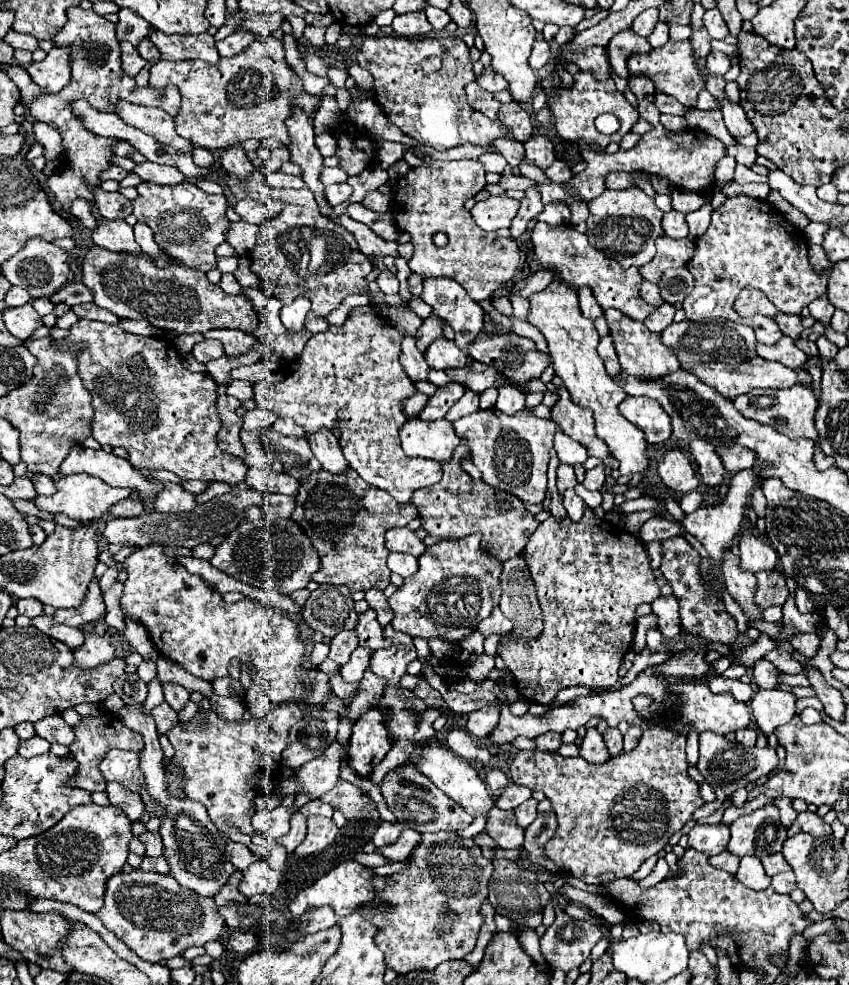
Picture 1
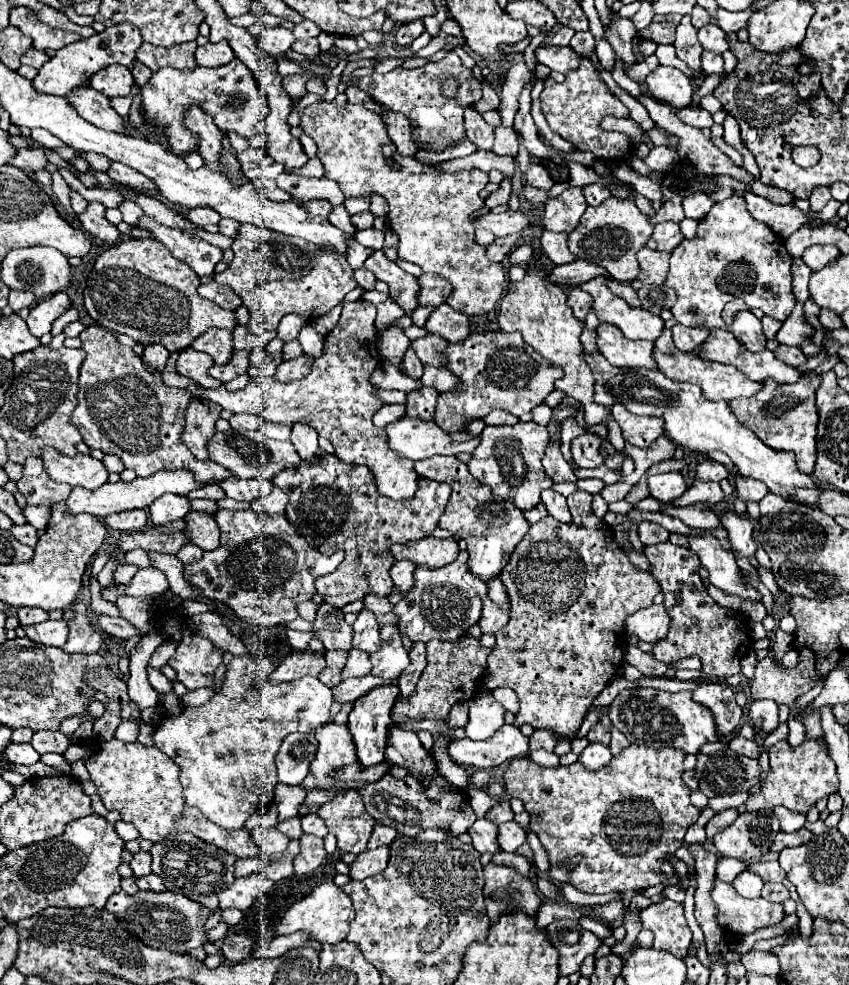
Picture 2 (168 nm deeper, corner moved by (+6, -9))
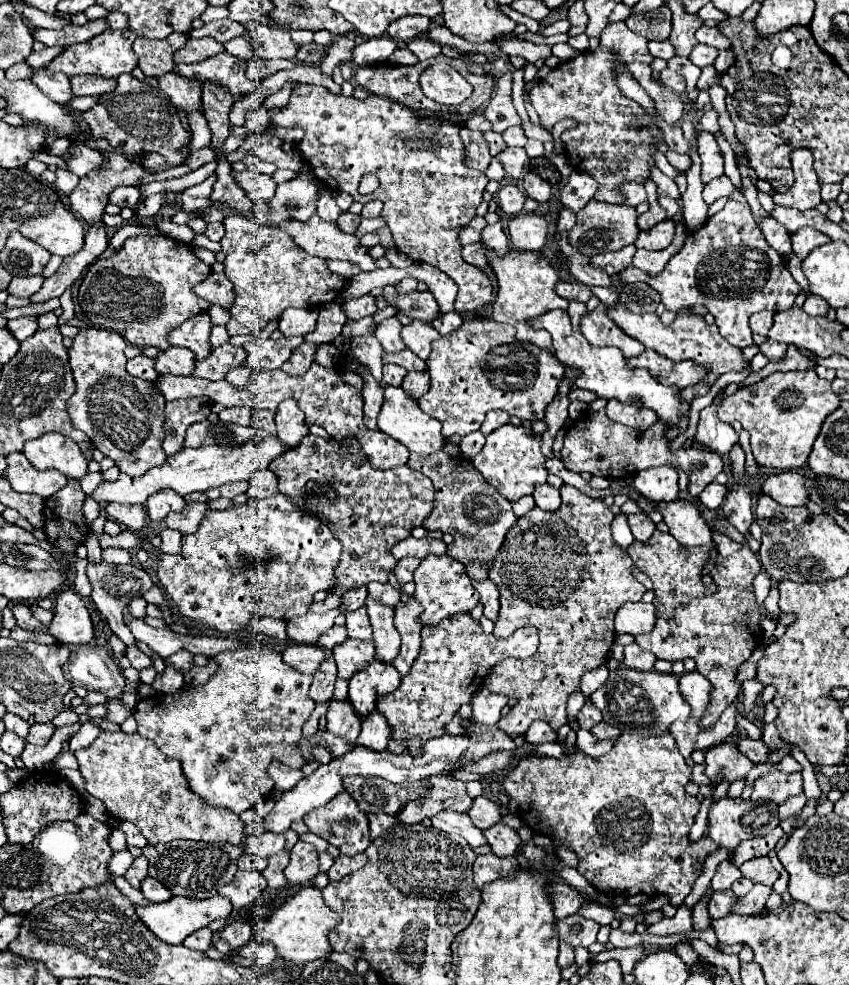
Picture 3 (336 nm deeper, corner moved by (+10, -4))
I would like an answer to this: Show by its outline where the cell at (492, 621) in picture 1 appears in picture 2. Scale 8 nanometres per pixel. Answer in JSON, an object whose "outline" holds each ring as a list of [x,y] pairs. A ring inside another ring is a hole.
{"outline":[[[489,598],[483,600],[483,612],[481,612],[481,620],[479,620],[483,634],[499,632],[507,624],[507,620],[509,620],[509,614],[501,612],[501,608],[497,608],[497,604],[493,604],[493,600],[489,600]]]}

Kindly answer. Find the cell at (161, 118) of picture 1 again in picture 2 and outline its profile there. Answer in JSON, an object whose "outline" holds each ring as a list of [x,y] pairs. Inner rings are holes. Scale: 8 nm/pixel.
{"outline":[[[77,86],[65,98],[81,118],[95,124],[97,128],[127,134],[127,126],[123,118],[117,116],[117,112],[113,112],[113,108],[109,106],[109,98],[101,96],[101,92],[95,92],[93,88]]]}

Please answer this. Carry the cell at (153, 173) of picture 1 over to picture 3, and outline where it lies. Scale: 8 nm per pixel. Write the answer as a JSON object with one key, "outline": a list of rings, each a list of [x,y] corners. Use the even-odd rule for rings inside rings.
{"outline":[[[71,145],[69,153],[63,155],[63,159],[67,161],[69,165],[69,171],[73,171],[75,175],[79,177],[85,177],[89,171],[93,169],[99,169],[107,159],[103,153],[99,151],[93,151],[89,147],[81,147],[81,145]]]}

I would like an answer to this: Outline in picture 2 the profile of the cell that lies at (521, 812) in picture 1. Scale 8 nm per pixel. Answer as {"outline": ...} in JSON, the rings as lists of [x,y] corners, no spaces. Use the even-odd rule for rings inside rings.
{"outline":[[[511,820],[511,822],[505,822],[499,826],[497,840],[499,840],[499,848],[503,852],[515,852],[525,842],[525,832],[517,822]]]}

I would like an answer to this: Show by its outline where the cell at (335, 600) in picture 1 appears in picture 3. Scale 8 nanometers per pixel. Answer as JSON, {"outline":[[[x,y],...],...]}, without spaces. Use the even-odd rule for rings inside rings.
{"outline":[[[333,625],[331,629],[327,629],[327,631],[325,631],[325,633],[319,637],[319,641],[317,641],[317,647],[331,651],[331,647],[335,647],[335,645],[343,643],[345,639],[347,639],[347,627]]]}

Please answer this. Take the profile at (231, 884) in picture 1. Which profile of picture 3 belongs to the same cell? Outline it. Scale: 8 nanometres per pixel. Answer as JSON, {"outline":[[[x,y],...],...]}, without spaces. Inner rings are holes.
{"outline":[[[201,927],[197,929],[195,933],[191,933],[183,945],[191,947],[191,949],[199,949],[199,951],[207,951],[211,947],[211,941],[213,941],[213,931],[209,927]]]}

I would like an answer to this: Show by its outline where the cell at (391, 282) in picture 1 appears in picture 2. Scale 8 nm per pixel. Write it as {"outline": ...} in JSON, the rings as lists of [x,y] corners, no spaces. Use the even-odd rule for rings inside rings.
{"outline":[[[355,268],[353,278],[355,278],[357,284],[363,286],[365,290],[373,290],[373,288],[375,288],[375,276],[373,276],[367,268]]]}

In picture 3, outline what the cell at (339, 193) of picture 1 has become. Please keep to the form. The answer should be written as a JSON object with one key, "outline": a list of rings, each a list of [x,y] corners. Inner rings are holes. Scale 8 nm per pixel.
{"outline":[[[301,173],[299,177],[277,185],[277,195],[269,201],[273,207],[273,219],[309,219],[317,207],[317,185],[311,173]]]}

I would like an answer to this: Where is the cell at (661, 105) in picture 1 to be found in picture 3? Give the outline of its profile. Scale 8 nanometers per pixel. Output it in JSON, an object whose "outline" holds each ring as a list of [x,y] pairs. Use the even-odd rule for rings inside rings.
{"outline":[[[713,109],[705,111],[705,113],[703,113],[703,115],[697,119],[697,123],[695,123],[695,131],[697,131],[697,133],[701,133],[701,131],[707,131],[707,133],[711,133],[711,135],[719,133],[717,113],[715,113]]]}

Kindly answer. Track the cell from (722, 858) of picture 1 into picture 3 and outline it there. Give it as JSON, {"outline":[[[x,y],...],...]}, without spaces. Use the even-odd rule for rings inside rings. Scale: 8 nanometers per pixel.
{"outline":[[[725,859],[725,861],[721,861],[719,867],[717,867],[717,873],[715,873],[713,881],[711,881],[711,889],[713,889],[713,891],[725,891],[725,889],[729,889],[739,877],[741,877],[739,867],[737,867],[735,863],[729,863],[729,859]]]}

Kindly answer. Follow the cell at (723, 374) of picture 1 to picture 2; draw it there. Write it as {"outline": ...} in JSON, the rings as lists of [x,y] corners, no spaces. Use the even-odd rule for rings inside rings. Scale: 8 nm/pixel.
{"outline":[[[665,328],[663,334],[655,340],[655,350],[653,350],[653,358],[657,360],[657,370],[663,372],[667,378],[675,380],[675,382],[691,382],[697,384],[703,392],[707,400],[733,400],[739,396],[753,396],[755,392],[761,390],[759,382],[753,382],[749,378],[745,378],[737,368],[727,366],[727,364],[715,364],[709,360],[701,360],[695,354],[683,354],[675,348],[673,338],[671,338],[671,330]]]}

